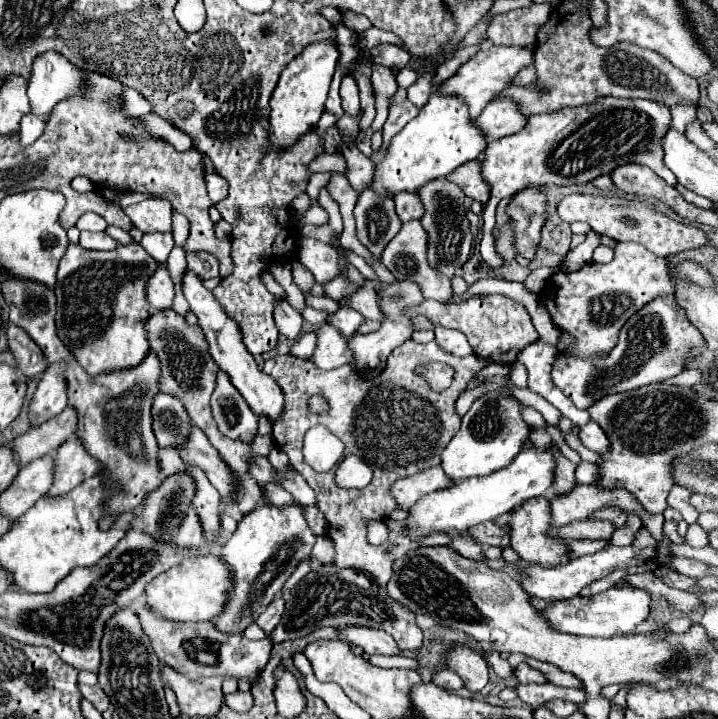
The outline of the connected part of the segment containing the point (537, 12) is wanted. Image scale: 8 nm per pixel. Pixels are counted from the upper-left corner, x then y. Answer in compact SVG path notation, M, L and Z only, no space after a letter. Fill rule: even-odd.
M532 4L528 8L518 8L496 16L492 30L487 31L488 39L492 44L532 46L536 42L534 30L538 32L538 28L546 24L550 10L550 4Z

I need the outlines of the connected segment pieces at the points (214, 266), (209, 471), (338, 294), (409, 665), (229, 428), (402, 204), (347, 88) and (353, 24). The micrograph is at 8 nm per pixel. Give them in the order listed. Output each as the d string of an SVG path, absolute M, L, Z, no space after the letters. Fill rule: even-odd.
M186 252L188 268L196 272L200 278L216 278L218 276L218 260L210 256L210 252Z
M192 424L186 444L182 444L182 448L176 448L176 450L182 462L186 464L186 468L198 466L200 470L204 470L210 484L220 492L220 496L230 496L230 484L232 484L230 470L198 426Z
M338 276L338 278L334 278L334 282L328 282L326 286L324 286L324 290L326 290L326 296L328 298L332 298L332 300L340 300L342 296L348 296L348 294L354 294L356 290L358 290L358 286L356 284L352 284L346 276Z
M370 656L370 662L374 666L382 668L406 668L406 670L418 670L418 662L412 658L402 656Z
M218 372L210 406L214 422L224 436L240 438L244 442L250 442L256 436L258 418L254 416L254 412L250 412L250 406L242 400L224 372Z
M400 192L398 196L394 196L394 202L396 202L396 214L400 216L402 222L416 220L424 212L420 198L414 196L414 194L410 194L410 192Z
M346 75L340 85L341 106L351 116L360 113L359 89L352 75Z
M346 12L346 14L342 14L342 20L344 20L344 24L350 28L350 30L354 30L354 32L364 32L364 30L368 30L372 24L370 24L370 20L366 18L366 16L360 16L360 14L350 14L350 12Z

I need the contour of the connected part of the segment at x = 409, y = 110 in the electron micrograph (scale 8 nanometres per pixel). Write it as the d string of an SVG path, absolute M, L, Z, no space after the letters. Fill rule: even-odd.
M404 102L404 104L398 104L398 106L390 106L390 114L388 114L388 120L384 124L384 142L380 146L380 154L386 152L386 144L390 144L390 140L418 114L418 108L412 104L412 102Z

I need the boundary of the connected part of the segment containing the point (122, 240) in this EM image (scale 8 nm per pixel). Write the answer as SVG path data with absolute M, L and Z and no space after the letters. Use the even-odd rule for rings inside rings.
M108 226L106 233L109 234L114 240L119 244L126 245L133 241L132 236L129 232L124 231L123 229L115 226Z

